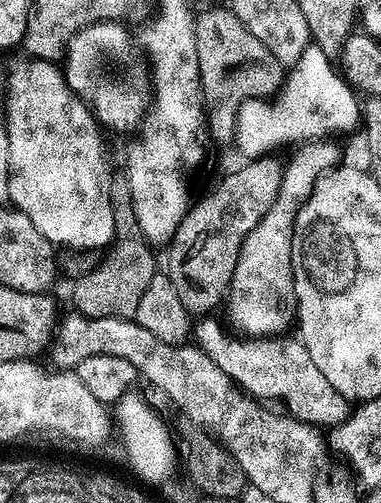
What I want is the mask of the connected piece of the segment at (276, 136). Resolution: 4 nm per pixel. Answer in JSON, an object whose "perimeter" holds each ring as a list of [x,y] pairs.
{"perimeter":[[[311,43],[285,74],[278,91],[278,103],[268,103],[272,101],[262,97],[246,99],[238,107],[233,138],[234,145],[244,155],[242,157],[256,159],[275,152],[281,144],[296,145],[357,128],[361,120],[360,101],[356,99],[355,90],[335,71],[325,51],[317,43]]]}

